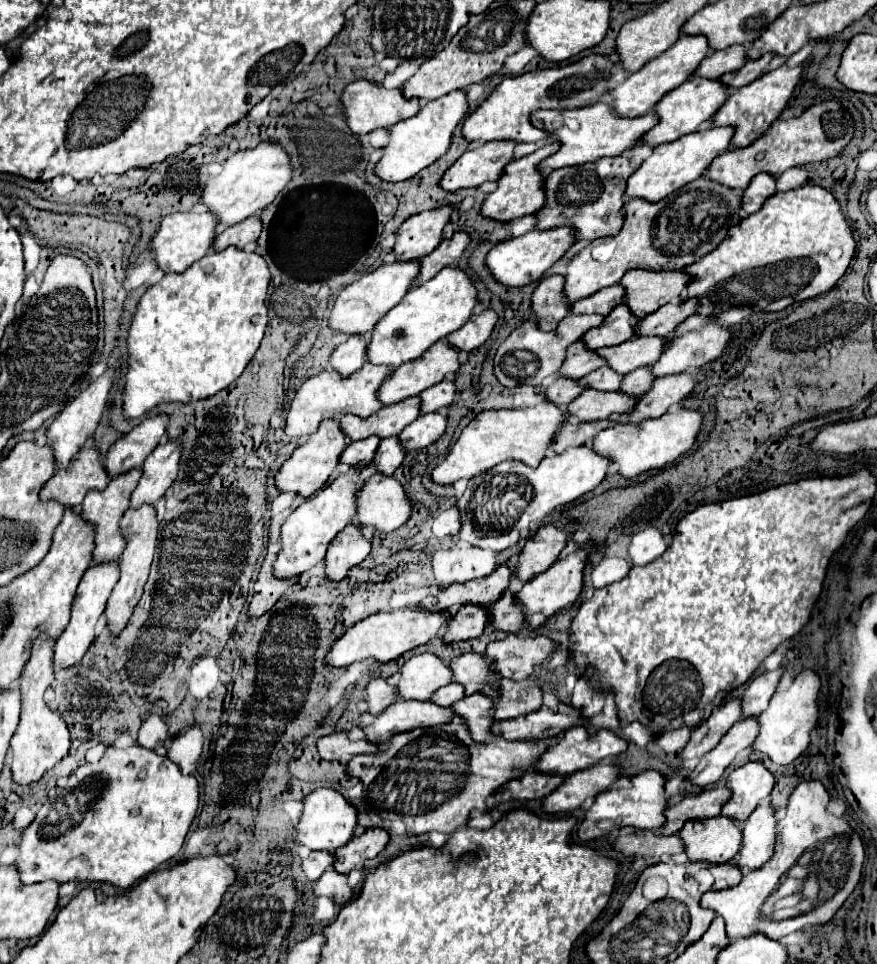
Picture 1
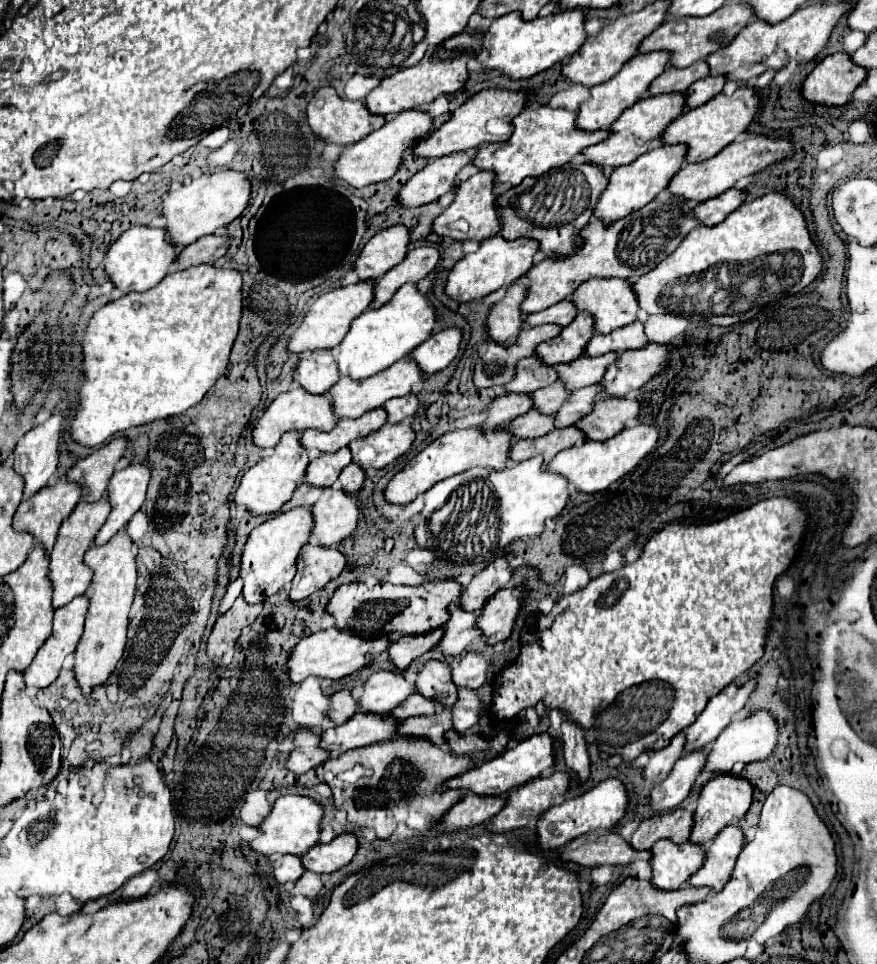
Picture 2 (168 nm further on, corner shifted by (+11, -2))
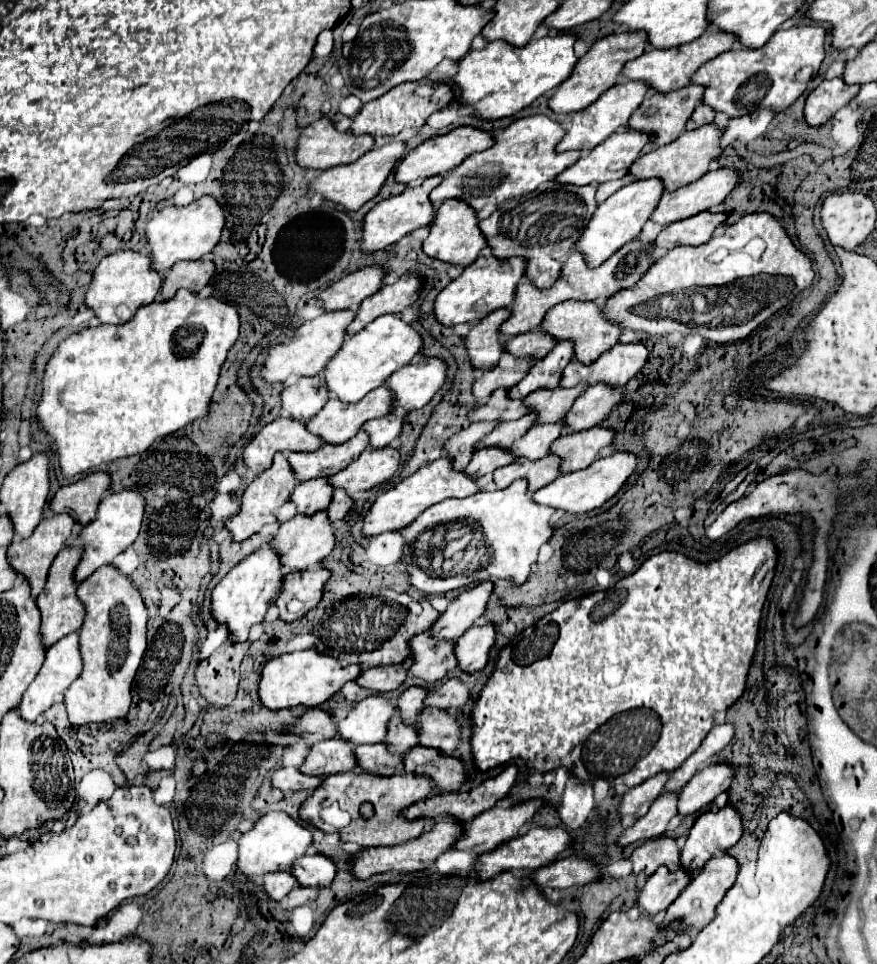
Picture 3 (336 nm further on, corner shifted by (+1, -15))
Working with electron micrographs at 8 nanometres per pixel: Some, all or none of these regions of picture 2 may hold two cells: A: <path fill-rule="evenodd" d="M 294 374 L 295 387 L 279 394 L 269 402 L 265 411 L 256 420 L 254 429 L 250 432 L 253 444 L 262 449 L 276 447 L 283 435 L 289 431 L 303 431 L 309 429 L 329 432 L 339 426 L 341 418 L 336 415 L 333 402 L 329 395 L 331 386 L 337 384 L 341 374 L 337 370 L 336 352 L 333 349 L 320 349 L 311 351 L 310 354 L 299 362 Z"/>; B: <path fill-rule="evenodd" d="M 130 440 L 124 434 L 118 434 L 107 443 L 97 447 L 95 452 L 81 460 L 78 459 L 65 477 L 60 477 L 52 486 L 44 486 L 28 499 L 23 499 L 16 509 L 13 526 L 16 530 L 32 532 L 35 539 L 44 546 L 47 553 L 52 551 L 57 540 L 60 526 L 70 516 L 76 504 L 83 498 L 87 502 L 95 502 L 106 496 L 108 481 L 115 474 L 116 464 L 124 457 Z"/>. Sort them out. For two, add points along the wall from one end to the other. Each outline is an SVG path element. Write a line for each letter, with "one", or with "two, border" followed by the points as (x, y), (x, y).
A: two, border (296, 384), (311, 393), (328, 393)
B: two, border (66, 476), (82, 488), (82, 497)

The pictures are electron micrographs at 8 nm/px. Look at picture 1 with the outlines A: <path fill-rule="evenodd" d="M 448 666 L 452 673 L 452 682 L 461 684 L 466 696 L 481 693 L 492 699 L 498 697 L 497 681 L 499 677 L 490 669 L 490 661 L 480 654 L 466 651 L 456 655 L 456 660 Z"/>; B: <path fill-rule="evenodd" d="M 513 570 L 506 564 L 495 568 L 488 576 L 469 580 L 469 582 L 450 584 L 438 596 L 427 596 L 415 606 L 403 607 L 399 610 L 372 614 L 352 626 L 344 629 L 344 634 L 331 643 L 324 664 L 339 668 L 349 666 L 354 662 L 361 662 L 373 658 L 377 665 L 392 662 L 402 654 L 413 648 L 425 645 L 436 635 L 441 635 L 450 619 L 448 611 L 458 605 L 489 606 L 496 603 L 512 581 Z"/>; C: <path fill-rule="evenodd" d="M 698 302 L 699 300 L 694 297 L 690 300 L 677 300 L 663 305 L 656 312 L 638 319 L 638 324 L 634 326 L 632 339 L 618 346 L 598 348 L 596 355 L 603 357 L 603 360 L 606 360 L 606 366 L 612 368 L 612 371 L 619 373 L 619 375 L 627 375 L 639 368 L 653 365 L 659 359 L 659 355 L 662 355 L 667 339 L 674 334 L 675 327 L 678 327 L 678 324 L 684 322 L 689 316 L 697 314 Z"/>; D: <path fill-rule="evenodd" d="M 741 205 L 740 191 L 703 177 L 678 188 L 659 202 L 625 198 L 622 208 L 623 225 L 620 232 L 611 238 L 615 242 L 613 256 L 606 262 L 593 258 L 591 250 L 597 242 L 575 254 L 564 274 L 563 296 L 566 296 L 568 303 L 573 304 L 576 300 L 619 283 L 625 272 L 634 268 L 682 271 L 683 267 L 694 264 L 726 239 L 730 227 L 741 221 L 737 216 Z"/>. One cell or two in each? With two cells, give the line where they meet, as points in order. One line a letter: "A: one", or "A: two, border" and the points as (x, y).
A: one
B: two, border (416, 607), (418, 606), (428, 611), (440, 611), (446, 608), (448, 610)
C: two, border (633, 338), (640, 335), (656, 335), (666, 339)
D: one

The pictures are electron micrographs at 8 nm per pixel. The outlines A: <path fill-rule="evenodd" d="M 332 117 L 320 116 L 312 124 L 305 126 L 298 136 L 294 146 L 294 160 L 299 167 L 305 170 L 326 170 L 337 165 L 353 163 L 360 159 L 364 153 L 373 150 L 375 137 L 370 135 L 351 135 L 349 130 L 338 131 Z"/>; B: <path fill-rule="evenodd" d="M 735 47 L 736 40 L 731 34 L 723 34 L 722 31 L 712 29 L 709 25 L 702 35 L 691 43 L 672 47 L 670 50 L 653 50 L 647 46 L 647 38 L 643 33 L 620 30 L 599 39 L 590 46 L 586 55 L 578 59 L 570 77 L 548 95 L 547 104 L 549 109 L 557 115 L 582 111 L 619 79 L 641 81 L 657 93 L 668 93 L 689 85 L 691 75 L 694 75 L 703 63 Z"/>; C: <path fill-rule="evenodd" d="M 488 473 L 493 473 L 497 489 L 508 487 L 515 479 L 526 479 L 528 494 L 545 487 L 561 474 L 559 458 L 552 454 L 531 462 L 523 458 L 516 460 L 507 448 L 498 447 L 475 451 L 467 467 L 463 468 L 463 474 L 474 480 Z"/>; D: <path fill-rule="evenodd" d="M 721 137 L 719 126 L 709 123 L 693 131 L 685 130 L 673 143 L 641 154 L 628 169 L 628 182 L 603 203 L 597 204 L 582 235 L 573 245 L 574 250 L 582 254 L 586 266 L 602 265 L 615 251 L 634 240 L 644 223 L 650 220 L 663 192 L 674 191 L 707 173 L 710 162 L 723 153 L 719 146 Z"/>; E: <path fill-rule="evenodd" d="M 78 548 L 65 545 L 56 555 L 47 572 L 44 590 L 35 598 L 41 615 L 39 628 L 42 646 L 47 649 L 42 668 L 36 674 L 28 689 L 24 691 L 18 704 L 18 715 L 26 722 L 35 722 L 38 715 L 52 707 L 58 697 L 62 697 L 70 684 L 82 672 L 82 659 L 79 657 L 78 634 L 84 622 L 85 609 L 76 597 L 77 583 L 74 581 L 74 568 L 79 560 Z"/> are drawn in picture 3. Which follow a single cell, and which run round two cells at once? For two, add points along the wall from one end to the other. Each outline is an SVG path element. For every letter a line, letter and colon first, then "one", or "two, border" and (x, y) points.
A: one
B: two, border (648, 47), (621, 67), (620, 78)
C: two, border (517, 461), (500, 466), (493, 474)
D: two, border (628, 182), (656, 177), (661, 183), (663, 191)
E: two, border (76, 632), (66, 634), (47, 650)

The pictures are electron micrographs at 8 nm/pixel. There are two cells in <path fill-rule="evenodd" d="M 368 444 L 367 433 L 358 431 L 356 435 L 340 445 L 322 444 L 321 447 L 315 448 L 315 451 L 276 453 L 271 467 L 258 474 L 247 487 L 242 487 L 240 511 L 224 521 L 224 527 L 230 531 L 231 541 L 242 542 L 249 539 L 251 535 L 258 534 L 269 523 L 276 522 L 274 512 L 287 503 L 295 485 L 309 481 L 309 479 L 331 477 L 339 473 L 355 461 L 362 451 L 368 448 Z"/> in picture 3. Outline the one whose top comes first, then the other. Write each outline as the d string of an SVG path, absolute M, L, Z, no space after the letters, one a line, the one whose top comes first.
M358 431L348 441L340 445L322 444L309 452L285 452L287 463L297 484L318 477L331 477L346 469L364 449L368 448L369 438L365 431Z
M283 452L276 453L271 467L258 474L247 487L242 487L240 511L224 521L224 527L230 531L231 541L242 542L249 539L251 535L258 534L269 523L276 522L274 512L287 503L295 485L297 485L297 481L289 463L287 463L287 457Z

